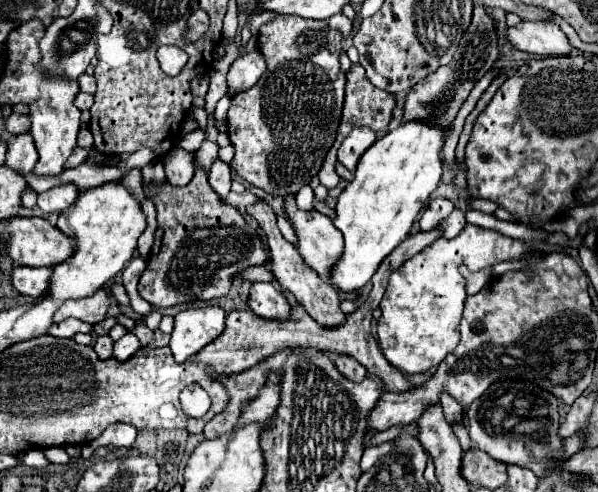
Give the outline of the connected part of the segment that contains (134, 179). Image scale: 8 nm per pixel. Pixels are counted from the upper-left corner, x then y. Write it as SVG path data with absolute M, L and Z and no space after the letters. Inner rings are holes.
M134 168L132 174L124 176L124 184L128 186L128 190L132 190L132 194L136 194L136 200L138 202L144 202L146 200L144 192L142 192L142 174L140 174L138 168Z

